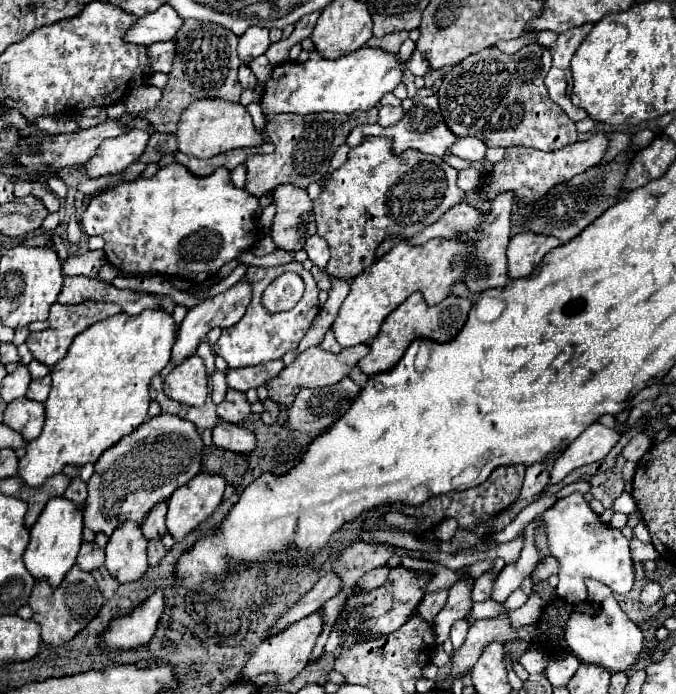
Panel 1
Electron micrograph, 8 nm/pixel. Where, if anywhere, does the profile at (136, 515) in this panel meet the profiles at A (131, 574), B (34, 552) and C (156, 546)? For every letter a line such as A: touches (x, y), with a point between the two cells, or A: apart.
A: touches (122, 523)
B: touches (83, 518)
C: apart

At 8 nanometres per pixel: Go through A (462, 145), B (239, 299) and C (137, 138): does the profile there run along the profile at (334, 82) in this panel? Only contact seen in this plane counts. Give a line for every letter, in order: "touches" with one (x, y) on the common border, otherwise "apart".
A: apart
B: apart
C: apart

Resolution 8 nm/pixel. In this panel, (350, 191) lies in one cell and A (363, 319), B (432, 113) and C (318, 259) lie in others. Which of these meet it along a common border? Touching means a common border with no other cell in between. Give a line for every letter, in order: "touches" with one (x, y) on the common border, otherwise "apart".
A: touches (361, 272)
B: touches (392, 151)
C: touches (328, 246)

